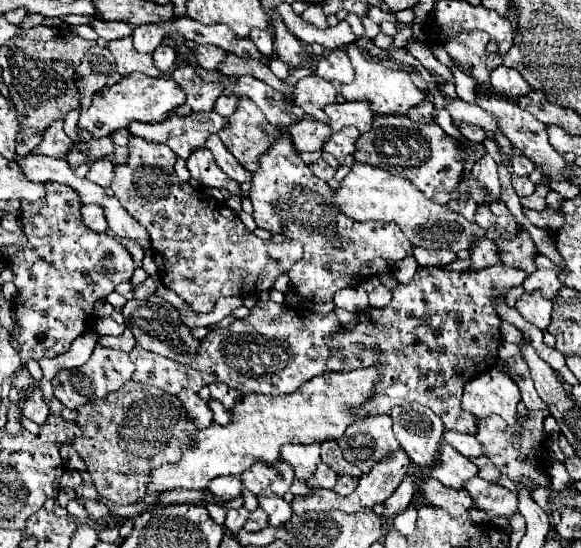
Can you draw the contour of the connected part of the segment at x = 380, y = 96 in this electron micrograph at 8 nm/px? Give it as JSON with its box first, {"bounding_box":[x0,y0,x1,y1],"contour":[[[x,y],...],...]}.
{"bounding_box":[341,37,423,115],"contour":[[[361,37],[359,45],[353,45],[353,49],[349,49],[351,65],[355,69],[355,79],[353,79],[353,83],[341,87],[341,93],[343,93],[345,101],[367,101],[375,115],[389,115],[389,113],[405,115],[411,107],[417,107],[417,105],[423,103],[423,93],[415,89],[415,85],[411,83],[409,73],[405,73],[405,71],[391,71],[391,69],[385,69],[381,63],[365,61],[361,57],[361,49],[369,49],[369,53],[377,55],[379,59],[387,59],[387,51],[375,47],[371,39]]]}

